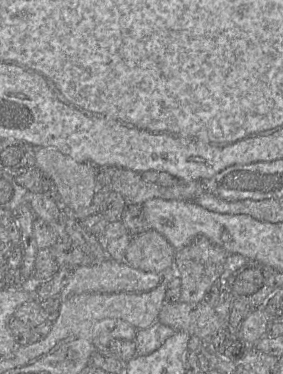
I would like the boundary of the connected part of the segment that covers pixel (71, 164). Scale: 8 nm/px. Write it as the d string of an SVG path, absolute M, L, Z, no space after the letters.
M35 147L35 148L36 148L36 167L38 167L41 170L42 174L45 177L51 179L56 185L58 190L58 201L61 204L61 206L68 212L75 212L79 209L88 206L92 202L98 189L98 185L95 178L95 166L101 165L77 162L70 156L62 153L61 151L53 147Z

